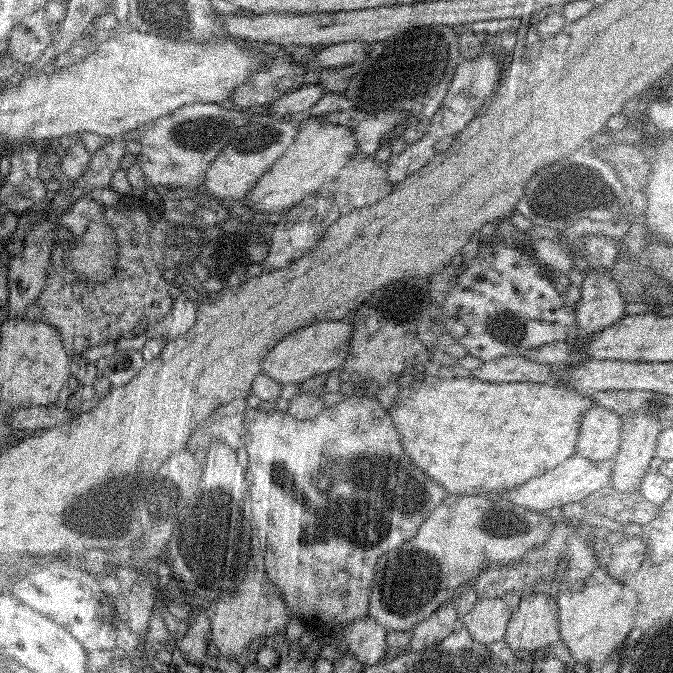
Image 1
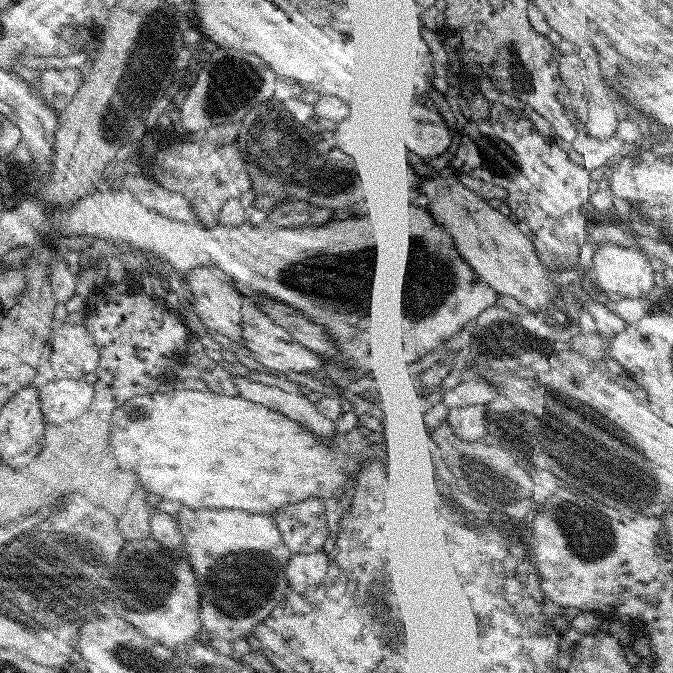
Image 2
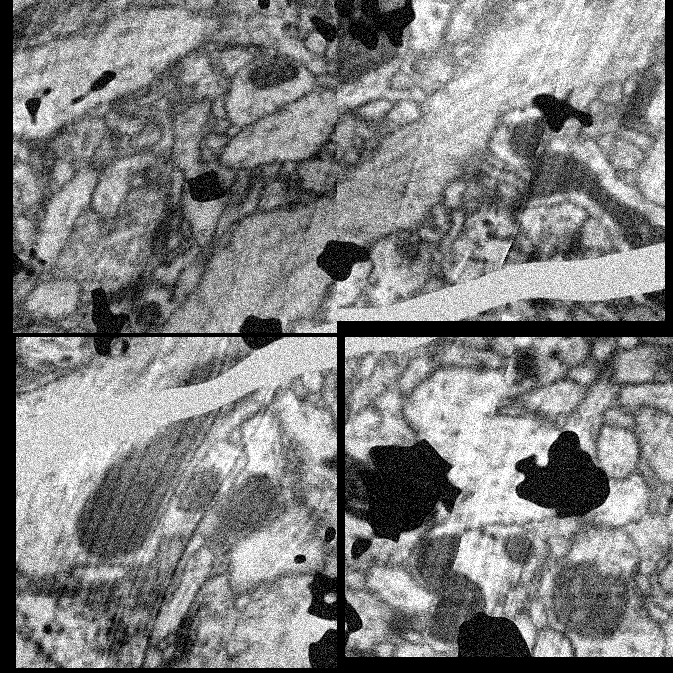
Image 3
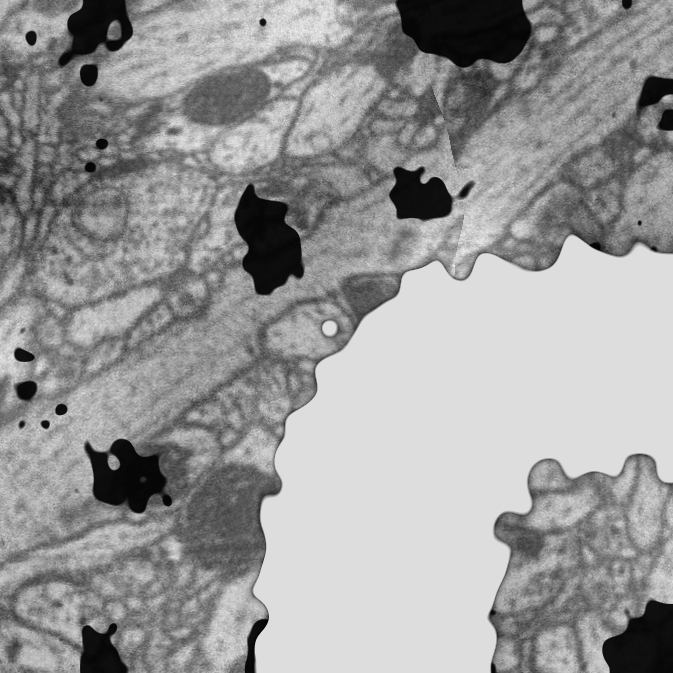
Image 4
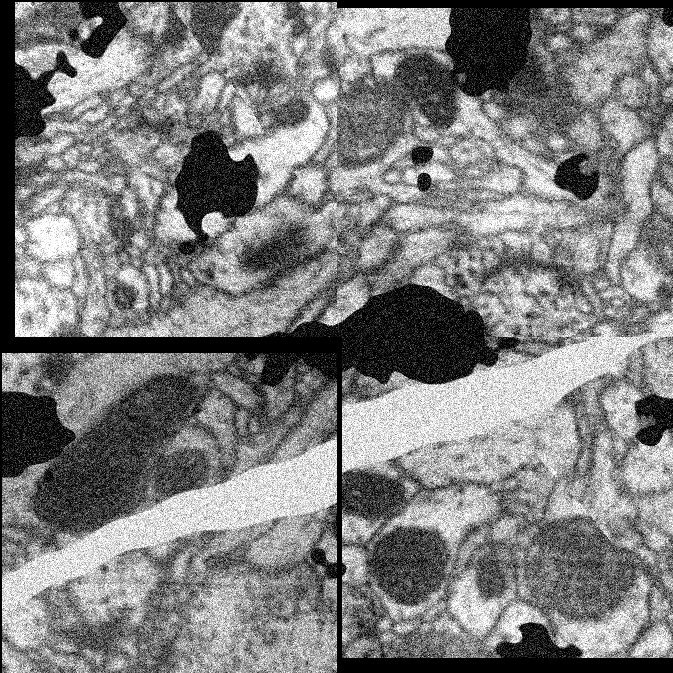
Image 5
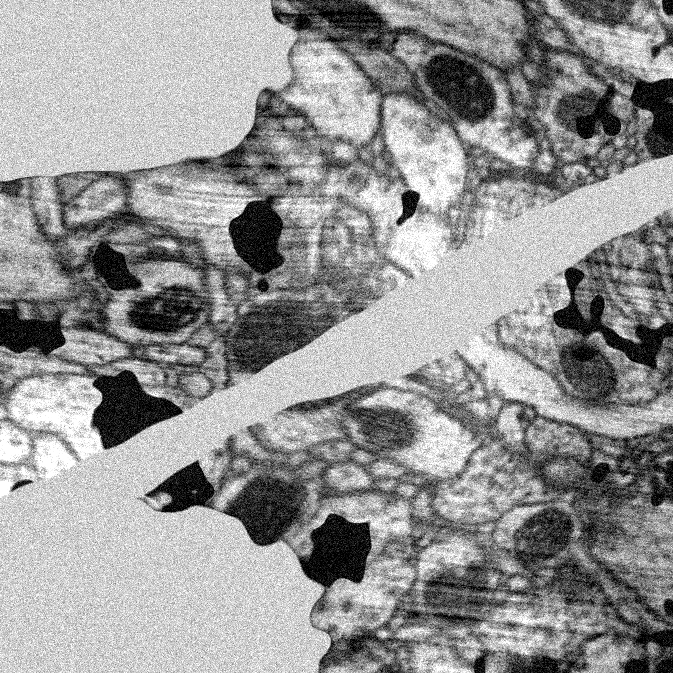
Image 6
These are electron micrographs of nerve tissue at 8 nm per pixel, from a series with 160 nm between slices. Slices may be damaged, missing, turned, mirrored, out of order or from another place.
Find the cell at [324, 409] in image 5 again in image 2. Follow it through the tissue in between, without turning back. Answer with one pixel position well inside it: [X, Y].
[294, 407]

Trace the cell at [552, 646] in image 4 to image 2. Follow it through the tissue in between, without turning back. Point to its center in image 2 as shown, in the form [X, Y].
[120, 658]

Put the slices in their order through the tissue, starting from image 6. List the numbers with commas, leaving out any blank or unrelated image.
6, 4, 1, 3, 5, 2

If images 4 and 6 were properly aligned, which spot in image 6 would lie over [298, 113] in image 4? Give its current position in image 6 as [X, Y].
[385, 100]

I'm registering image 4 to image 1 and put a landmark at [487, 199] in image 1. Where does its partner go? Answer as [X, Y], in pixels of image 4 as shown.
[467, 233]

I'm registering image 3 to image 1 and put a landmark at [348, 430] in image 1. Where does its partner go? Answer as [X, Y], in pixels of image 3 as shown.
[385, 431]

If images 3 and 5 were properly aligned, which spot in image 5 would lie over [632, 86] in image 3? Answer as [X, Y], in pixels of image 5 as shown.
[661, 96]

